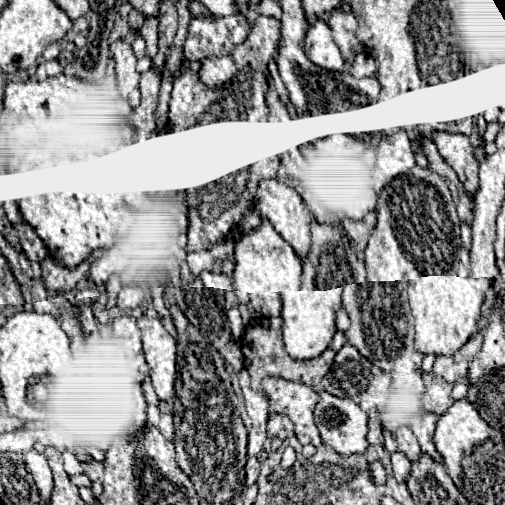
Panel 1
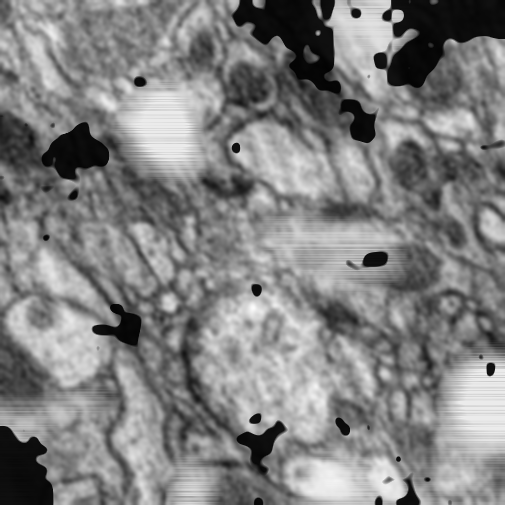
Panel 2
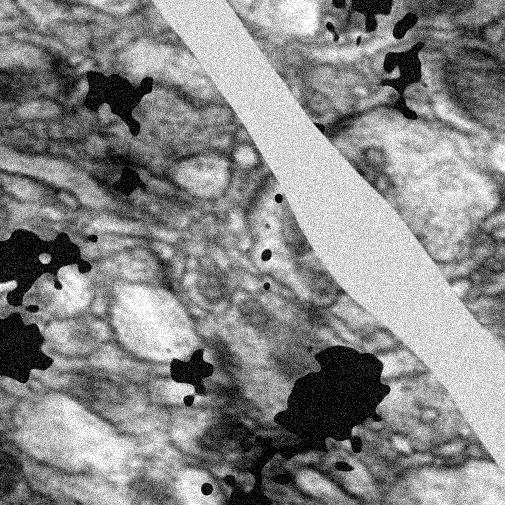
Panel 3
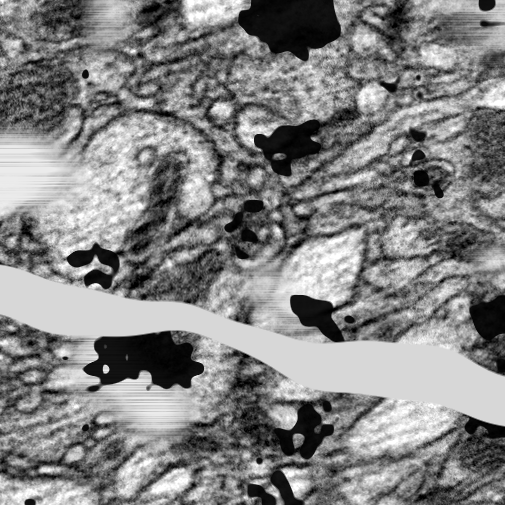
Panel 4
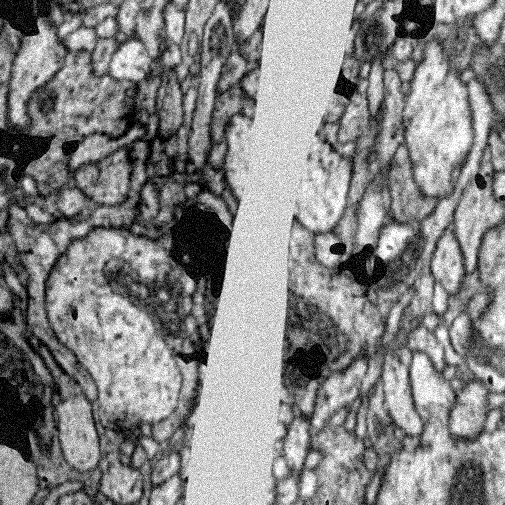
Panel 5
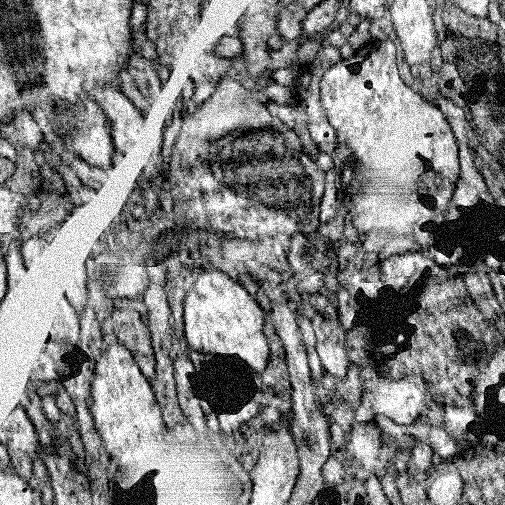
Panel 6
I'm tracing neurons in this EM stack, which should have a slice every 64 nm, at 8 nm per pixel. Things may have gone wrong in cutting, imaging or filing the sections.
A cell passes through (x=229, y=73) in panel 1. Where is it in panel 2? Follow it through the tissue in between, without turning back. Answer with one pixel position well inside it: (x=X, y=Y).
(x=402, y=313)

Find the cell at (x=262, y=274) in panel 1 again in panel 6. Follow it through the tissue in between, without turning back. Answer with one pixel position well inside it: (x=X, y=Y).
(x=220, y=318)

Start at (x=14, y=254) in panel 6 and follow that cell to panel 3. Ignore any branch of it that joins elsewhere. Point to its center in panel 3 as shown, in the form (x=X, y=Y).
(x=86, y=490)

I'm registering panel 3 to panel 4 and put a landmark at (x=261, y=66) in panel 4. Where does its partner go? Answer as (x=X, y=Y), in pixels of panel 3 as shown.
(x=199, y=108)

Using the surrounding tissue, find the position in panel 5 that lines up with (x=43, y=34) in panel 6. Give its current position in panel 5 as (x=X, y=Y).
(x=445, y=486)

